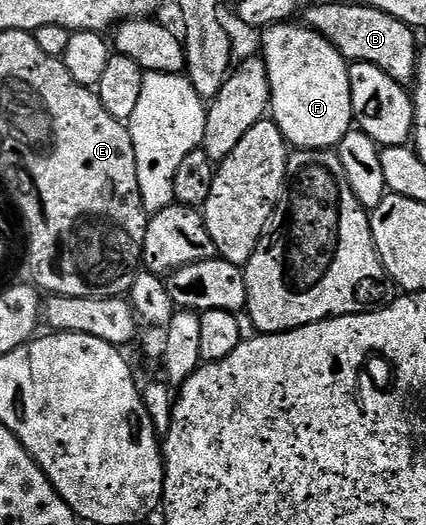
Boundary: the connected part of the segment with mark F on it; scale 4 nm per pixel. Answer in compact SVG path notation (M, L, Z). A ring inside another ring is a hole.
M298 22L272 24L261 33L262 51L269 84L268 112L274 124L282 131L287 145L298 150L330 150L343 140L354 124L350 70L348 62L334 47L309 26L301 28Z

